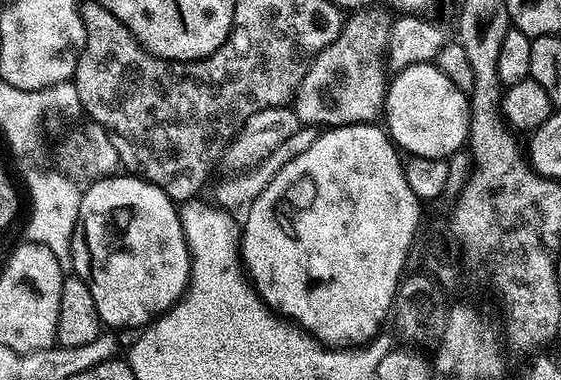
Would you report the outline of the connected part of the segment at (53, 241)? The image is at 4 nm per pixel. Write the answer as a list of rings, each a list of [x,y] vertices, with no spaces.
[[[29,167],[25,171],[25,187],[29,190],[29,203],[33,208],[29,211],[29,224],[25,227],[24,238],[30,243],[38,243],[47,249],[51,249],[55,261],[59,261],[59,269],[62,273],[73,270],[73,230],[79,217],[79,205],[81,204],[82,188],[68,176],[56,169],[44,171],[41,167]]]

